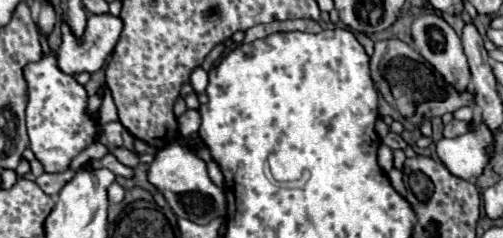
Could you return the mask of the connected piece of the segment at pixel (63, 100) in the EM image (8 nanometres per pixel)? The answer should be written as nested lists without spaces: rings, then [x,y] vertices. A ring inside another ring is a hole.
[[[54,54],[42,56],[42,60],[36,64],[28,64],[24,68],[24,76],[30,98],[26,108],[30,148],[46,172],[64,172],[68,170],[70,160],[90,146],[100,132],[96,118],[88,116],[86,112],[86,90],[72,76],[58,70]]]

